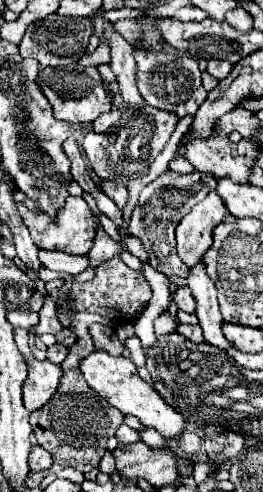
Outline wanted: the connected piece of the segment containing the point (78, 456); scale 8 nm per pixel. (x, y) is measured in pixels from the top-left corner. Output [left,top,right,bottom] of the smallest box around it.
[31,347,123,473]

